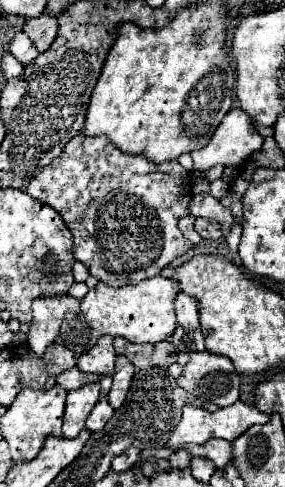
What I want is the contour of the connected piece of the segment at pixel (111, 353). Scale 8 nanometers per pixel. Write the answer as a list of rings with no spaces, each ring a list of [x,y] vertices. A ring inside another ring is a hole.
[[[101,336],[89,352],[79,356],[77,368],[83,372],[93,372],[99,376],[113,376],[115,372],[115,350],[113,350],[113,338]]]

